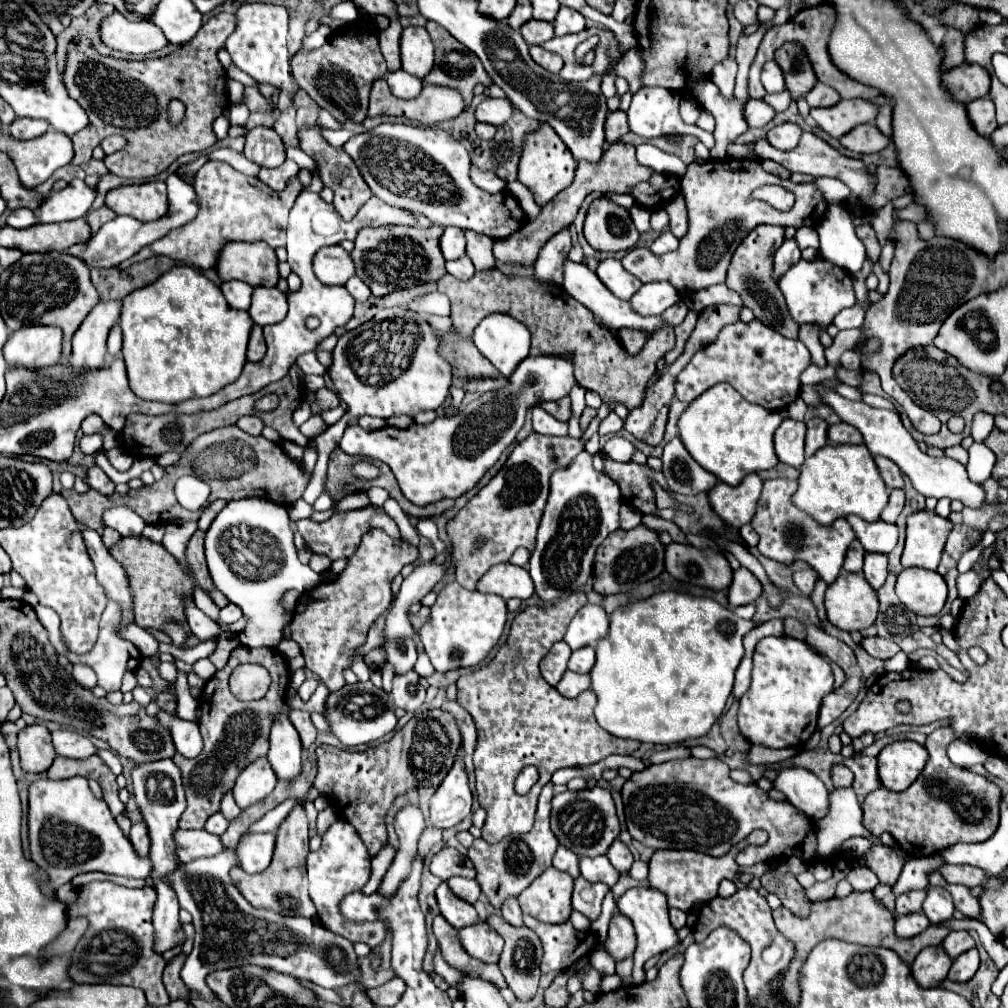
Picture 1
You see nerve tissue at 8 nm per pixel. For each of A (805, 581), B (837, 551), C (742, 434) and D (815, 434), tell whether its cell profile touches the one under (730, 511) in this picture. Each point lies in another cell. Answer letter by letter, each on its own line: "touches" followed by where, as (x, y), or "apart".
A: apart
B: touches (757, 501)
C: touches (739, 483)
D: apart

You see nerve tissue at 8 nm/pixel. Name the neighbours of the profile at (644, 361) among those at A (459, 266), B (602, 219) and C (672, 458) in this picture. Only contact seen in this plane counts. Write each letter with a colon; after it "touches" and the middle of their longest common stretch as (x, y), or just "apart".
A: touches (459, 279)
B: apart
C: apart

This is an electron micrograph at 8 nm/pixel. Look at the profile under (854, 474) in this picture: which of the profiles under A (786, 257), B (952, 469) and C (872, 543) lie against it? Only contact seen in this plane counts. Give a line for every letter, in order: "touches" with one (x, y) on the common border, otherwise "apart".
A: apart
B: touches (868, 449)
C: touches (862, 518)

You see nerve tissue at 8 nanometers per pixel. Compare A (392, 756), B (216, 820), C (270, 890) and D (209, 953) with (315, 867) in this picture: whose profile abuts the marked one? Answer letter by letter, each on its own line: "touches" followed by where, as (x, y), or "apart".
A: touches (358, 835)
B: apart
C: touches (307, 885)
D: touches (336, 933)

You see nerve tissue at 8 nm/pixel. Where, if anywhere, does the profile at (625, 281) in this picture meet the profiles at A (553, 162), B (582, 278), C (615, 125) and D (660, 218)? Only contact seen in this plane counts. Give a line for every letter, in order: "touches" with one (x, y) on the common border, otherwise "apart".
A: apart
B: touches (609, 289)
C: apart
D: apart

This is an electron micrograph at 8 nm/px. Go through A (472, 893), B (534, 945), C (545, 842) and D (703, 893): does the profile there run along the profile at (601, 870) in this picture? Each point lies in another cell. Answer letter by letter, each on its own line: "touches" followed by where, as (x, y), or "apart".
A: apart
B: apart
C: apart
D: apart

